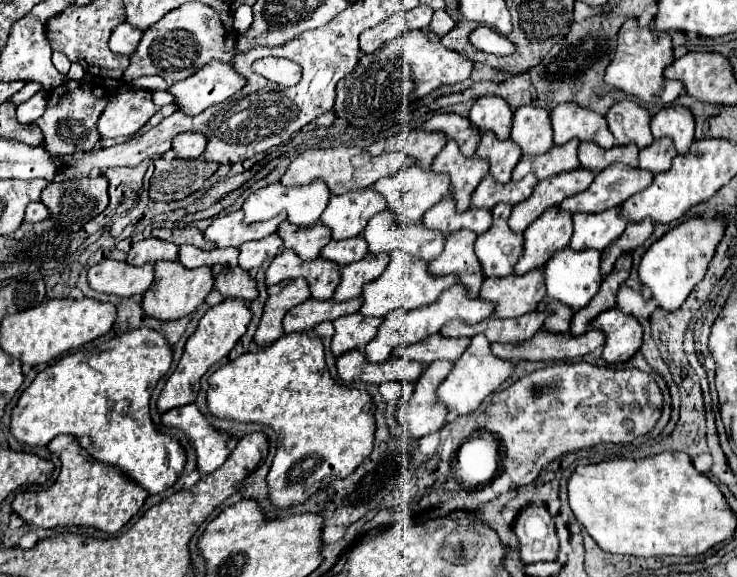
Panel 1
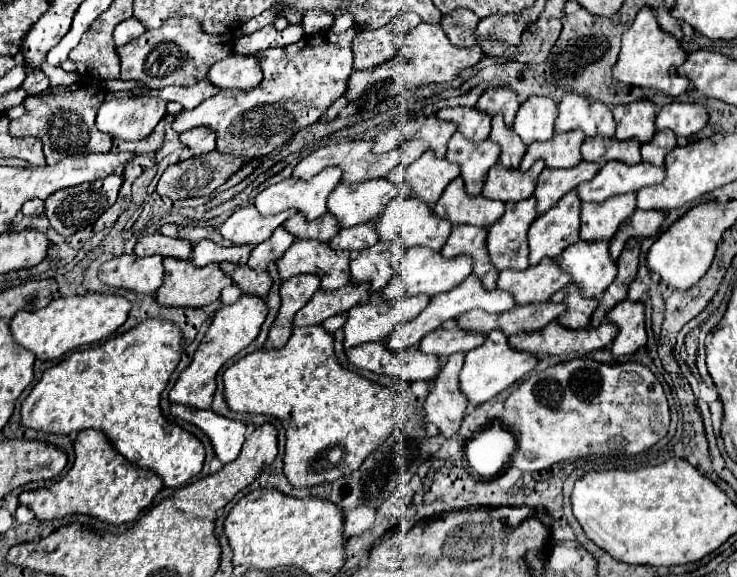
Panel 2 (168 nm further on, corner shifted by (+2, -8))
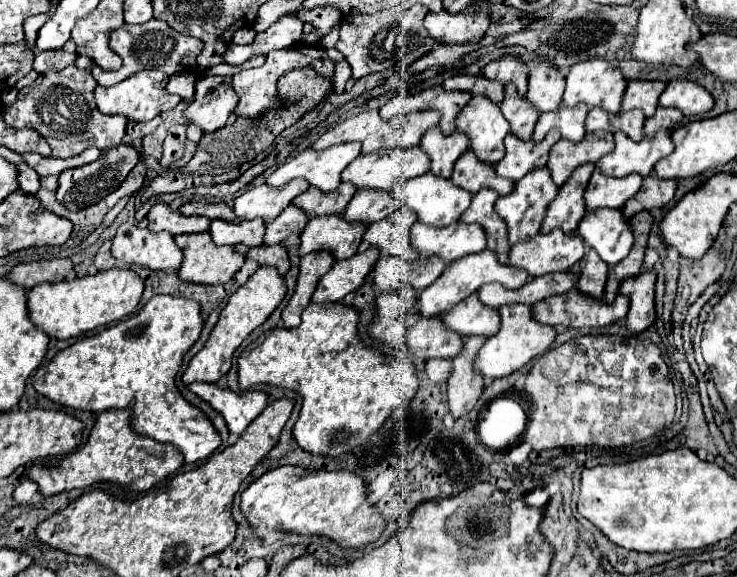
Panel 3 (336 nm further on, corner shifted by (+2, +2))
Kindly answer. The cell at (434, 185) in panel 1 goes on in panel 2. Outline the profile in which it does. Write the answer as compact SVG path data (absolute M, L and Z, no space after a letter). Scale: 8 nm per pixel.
M426 151L406 171L400 173L400 169L394 169L388 175L388 181L398 185L400 179L404 179L404 183L412 189L412 195L432 207L440 199L446 185L458 175L460 169L454 163L448 163L446 159L436 159L432 151Z

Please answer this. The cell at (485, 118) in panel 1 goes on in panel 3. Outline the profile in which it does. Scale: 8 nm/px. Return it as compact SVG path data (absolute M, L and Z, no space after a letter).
M504 55L496 61L490 61L486 67L484 67L484 75L488 79L494 79L494 81L500 81L500 83L508 83L512 81L518 89L520 95L526 93L528 89L528 73L526 73L526 63L518 57L518 55Z

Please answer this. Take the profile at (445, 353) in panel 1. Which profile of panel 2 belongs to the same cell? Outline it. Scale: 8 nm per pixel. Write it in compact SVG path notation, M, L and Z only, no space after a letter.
M450 319L448 323L444 323L444 327L438 327L436 333L426 335L418 343L418 349L436 357L448 357L458 351L472 351L480 343L484 343L484 335L464 335L464 331L456 331L456 321Z

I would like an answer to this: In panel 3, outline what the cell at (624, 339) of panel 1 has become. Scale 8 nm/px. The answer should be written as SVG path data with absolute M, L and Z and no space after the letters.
M642 271L636 277L628 277L620 285L620 293L630 297L630 311L626 317L626 327L634 335L646 331L656 319L654 283L656 283L656 271Z

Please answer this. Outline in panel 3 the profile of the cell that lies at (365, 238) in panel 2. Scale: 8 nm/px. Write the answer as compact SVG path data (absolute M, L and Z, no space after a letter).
M360 189L344 211L344 219L360 221L364 225L382 221L402 205L402 199L392 197L392 191Z

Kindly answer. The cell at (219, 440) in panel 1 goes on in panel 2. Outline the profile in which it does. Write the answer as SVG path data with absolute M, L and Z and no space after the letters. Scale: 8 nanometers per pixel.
M172 405L170 407L170 417L174 419L182 419L186 423L196 425L198 429L202 429L206 433L206 437L210 439L216 459L226 465L230 461L234 461L242 449L244 443L244 433L246 433L246 425L240 421L232 421L226 417L220 417L216 413L212 413L210 409L192 409L192 407L184 407L184 405Z

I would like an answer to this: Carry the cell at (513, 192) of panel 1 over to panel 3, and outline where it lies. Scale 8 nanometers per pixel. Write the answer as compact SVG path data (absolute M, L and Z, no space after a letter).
M550 129L548 135L536 143L536 141L522 141L516 135L508 135L504 139L506 155L500 163L496 163L496 173L500 177L520 181L526 173L530 173L536 167L544 167L548 163L548 153L552 145L560 139L558 129Z

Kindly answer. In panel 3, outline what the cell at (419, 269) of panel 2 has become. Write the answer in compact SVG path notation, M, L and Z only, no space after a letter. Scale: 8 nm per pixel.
M416 221L412 227L412 245L420 251L420 257L440 255L446 263L452 263L464 255L478 253L486 247L486 233L480 225L456 221L448 227L432 227Z

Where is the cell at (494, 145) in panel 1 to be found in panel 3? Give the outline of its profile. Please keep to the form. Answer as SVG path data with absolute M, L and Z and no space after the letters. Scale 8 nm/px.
M512 83L506 85L506 97L500 103L500 109L502 109L502 115L508 119L514 135L520 135L524 141L532 139L540 111L532 103L528 103L526 97L518 95Z

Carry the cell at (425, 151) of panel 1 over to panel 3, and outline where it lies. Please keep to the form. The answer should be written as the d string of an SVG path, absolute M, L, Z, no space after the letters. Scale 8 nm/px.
M436 85L432 89L426 89L418 95L396 95L390 99L382 109L380 115L384 119L392 119L398 113L410 113L410 111L424 111L424 109L438 109L442 111L440 127L444 133L456 131L456 119L458 113L468 105L472 99L470 93L464 91L446 91L442 85Z

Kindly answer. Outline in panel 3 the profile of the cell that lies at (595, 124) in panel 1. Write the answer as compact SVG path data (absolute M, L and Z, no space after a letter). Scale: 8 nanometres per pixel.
M594 57L572 65L570 73L566 75L562 103L572 107L584 101L590 107L602 107L610 113L618 113L626 85L628 81L614 63Z

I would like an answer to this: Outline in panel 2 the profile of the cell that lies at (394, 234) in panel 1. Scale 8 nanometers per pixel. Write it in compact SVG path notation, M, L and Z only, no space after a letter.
M398 195L396 199L392 199L388 203L388 207L384 209L384 213L380 215L380 219L376 223L376 231L378 231L378 239L380 241L400 243L404 249L428 247L432 251L440 251L444 247L444 243L446 243L452 227L448 227L448 223L436 219L436 215L432 215L432 209L424 207L424 203L420 203L418 199Z

